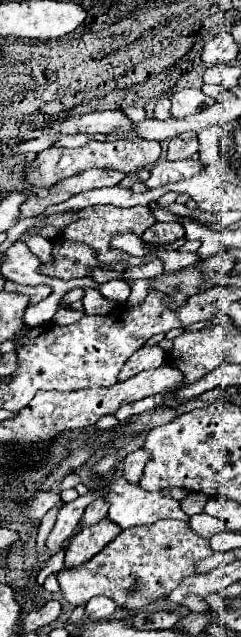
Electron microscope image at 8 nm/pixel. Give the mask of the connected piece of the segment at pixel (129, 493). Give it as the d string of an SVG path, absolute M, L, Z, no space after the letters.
M117 477L105 495L109 501L109 519L121 529L137 525L153 525L159 519L189 521L181 511L179 501L163 491L145 491L139 485L129 483L125 477Z

